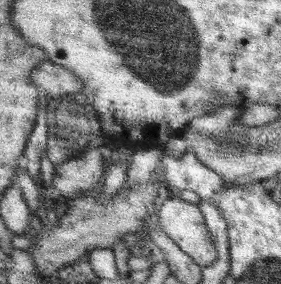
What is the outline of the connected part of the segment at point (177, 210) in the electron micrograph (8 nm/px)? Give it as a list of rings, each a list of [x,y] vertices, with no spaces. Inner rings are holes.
[[[167,197],[163,204],[157,207],[156,215],[162,230],[173,239],[179,249],[190,255],[197,265],[204,268],[217,260],[217,250],[197,204],[189,203],[181,198]]]

